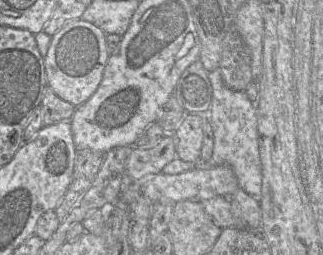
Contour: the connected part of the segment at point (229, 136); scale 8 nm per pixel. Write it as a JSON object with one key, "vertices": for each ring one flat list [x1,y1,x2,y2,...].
{"vertices":[[219,70,208,71,208,76,213,89,211,107,205,115,213,131,214,144,211,157,207,161,199,159,196,162,187,162,176,157,165,165,160,173,179,174,193,168,225,164,232,169,240,189,253,197,259,197,262,187,262,171,255,105,244,91,235,91,225,86]]}

